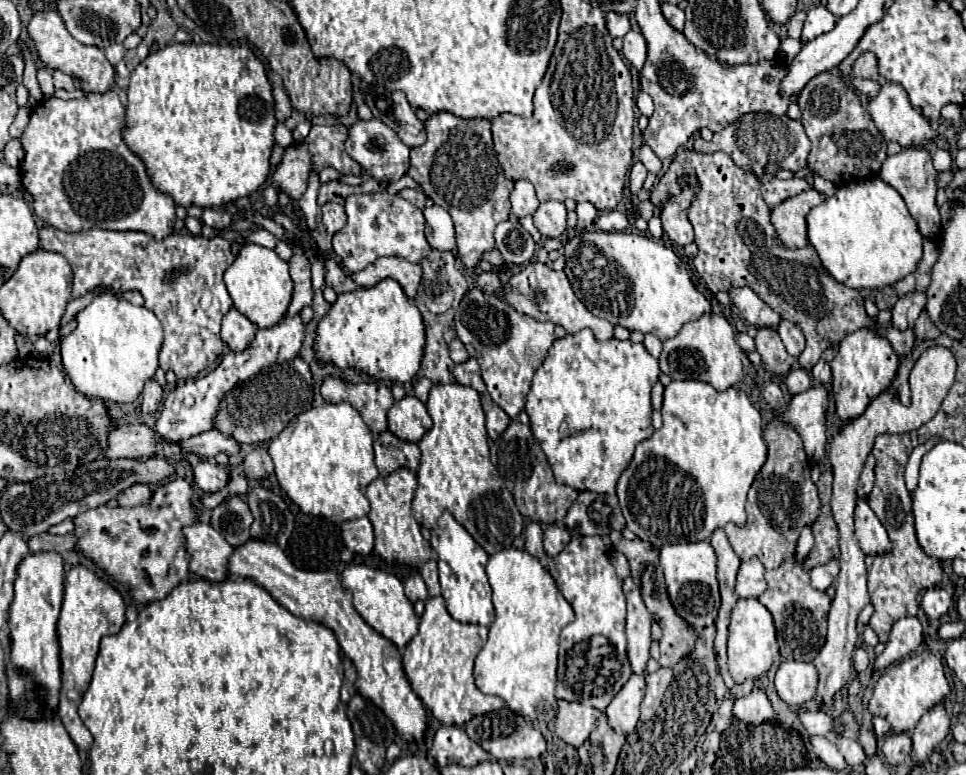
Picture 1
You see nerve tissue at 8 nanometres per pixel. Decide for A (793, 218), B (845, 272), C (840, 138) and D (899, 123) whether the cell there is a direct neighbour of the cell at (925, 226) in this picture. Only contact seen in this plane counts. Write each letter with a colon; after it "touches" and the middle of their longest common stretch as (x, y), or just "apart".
A: apart
B: touches (904, 203)
C: touches (882, 164)
D: touches (915, 145)

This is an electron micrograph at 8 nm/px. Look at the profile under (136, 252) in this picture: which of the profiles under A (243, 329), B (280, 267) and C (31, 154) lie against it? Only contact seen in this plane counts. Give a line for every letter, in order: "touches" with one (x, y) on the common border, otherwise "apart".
A: touches (220, 326)
B: touches (224, 280)
C: touches (111, 230)

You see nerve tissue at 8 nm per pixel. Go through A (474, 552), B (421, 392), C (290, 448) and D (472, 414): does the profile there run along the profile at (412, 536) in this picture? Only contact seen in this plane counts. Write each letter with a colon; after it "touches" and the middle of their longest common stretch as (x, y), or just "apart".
A: touches (431, 548)
B: apart
C: touches (366, 496)
D: touches (412, 500)

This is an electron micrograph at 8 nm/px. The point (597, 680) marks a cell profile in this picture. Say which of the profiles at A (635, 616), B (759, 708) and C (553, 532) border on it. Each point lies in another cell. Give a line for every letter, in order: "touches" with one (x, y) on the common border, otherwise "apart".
A: touches (625, 628)
B: apart
C: touches (563, 547)

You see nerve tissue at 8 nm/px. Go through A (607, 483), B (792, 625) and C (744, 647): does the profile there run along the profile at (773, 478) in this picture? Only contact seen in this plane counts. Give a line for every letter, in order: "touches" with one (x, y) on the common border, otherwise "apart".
A: apart
B: touches (781, 563)
C: apart

